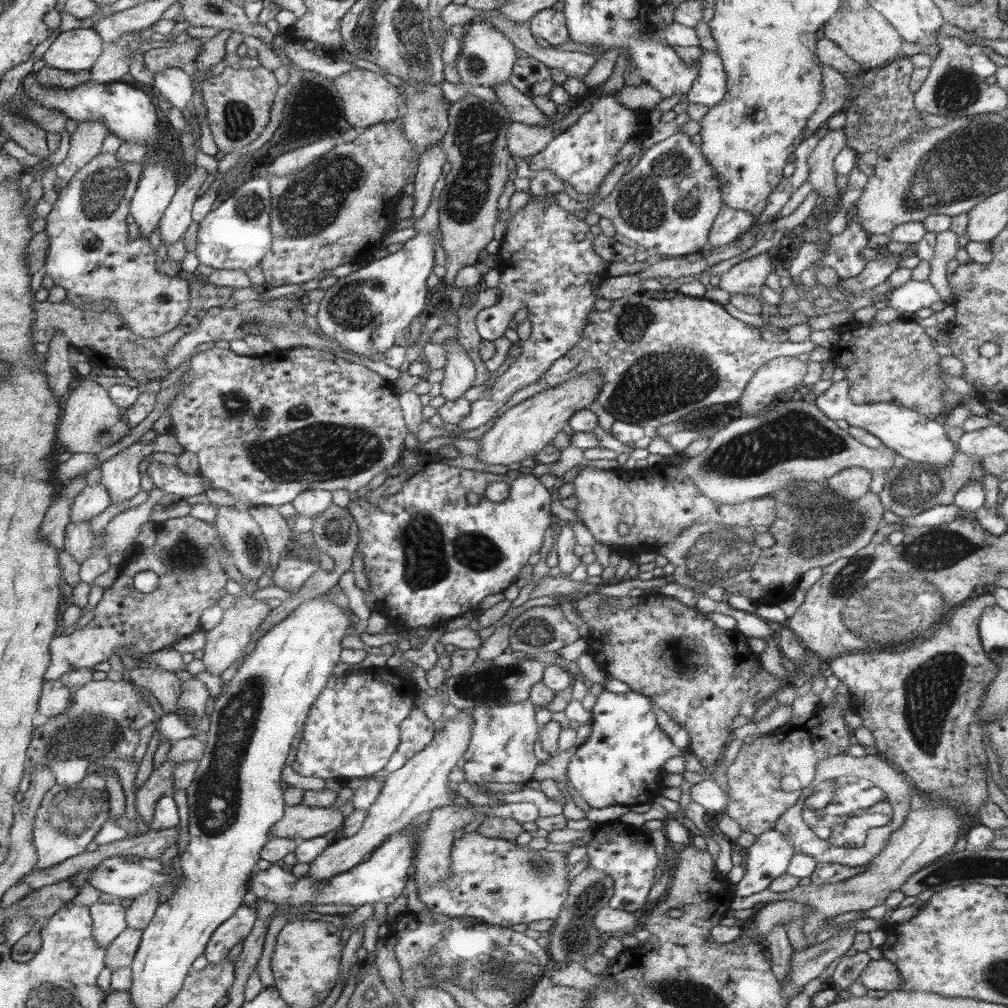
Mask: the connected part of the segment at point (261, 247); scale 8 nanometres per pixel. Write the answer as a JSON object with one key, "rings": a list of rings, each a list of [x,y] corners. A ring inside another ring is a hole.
{"rings":[[[260,176],[244,182],[234,195],[199,222],[195,250],[199,261],[213,269],[246,270],[256,266],[272,245],[270,213],[272,206],[269,179]]]}

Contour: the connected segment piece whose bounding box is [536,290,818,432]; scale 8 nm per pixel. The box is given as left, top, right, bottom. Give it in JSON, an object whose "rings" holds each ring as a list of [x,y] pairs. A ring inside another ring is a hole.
{"rings":[[[643,290],[612,301],[611,305],[606,310],[594,309],[588,315],[588,323],[578,344],[552,364],[536,382],[546,382],[546,388],[549,389],[580,373],[598,369],[602,371],[602,392],[595,400],[603,404],[603,408],[615,420],[645,427],[648,432],[663,424],[676,422],[692,410],[713,404],[737,402],[760,366],[776,357],[810,354],[818,347],[810,338],[802,342],[762,340],[758,327],[750,328],[748,324],[736,320],[717,302],[704,297],[684,296],[679,291]]]}

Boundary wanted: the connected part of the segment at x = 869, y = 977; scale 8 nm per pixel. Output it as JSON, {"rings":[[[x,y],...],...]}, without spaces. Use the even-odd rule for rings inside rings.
{"rings":[[[884,957],[880,960],[870,960],[859,980],[869,990],[898,991],[901,990],[902,976],[894,963]]]}

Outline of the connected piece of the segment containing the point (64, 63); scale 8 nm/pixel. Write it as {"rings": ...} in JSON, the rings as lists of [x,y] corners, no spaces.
{"rings":[[[76,28],[62,32],[56,41],[44,52],[47,66],[71,72],[90,71],[103,55],[103,38],[96,31]]]}

